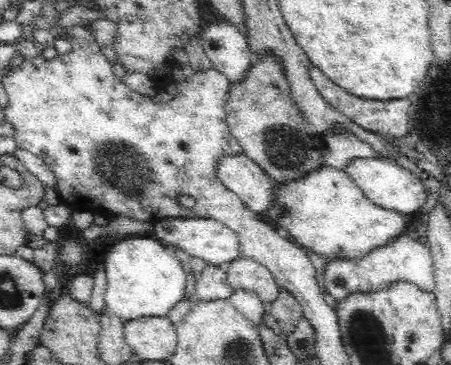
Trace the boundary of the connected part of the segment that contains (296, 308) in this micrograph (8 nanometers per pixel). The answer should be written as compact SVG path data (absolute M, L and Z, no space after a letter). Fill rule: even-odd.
M278 285L278 295L268 303L268 310L275 318L284 335L288 335L295 328L295 324L301 317L302 307L290 290Z

